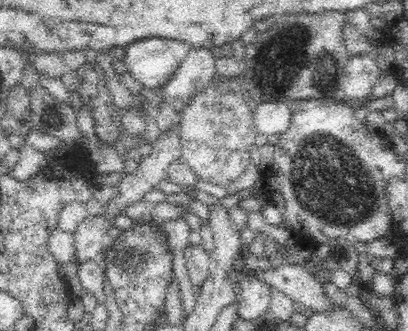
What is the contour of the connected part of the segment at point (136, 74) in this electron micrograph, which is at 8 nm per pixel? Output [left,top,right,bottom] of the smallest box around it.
[123,38,191,90]

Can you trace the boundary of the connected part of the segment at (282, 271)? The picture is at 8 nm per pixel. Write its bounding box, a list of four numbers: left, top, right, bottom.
[247,265,339,312]

